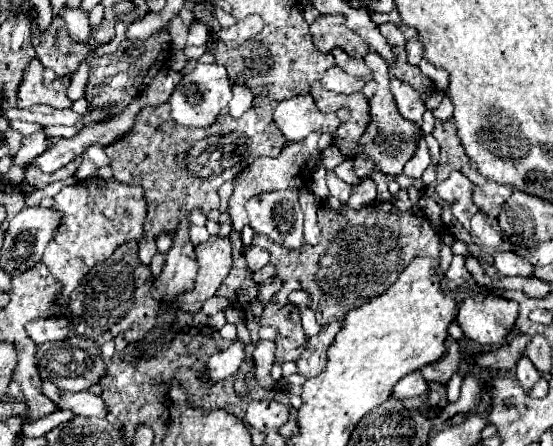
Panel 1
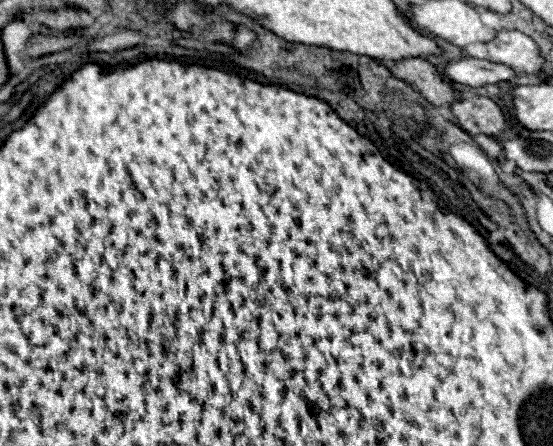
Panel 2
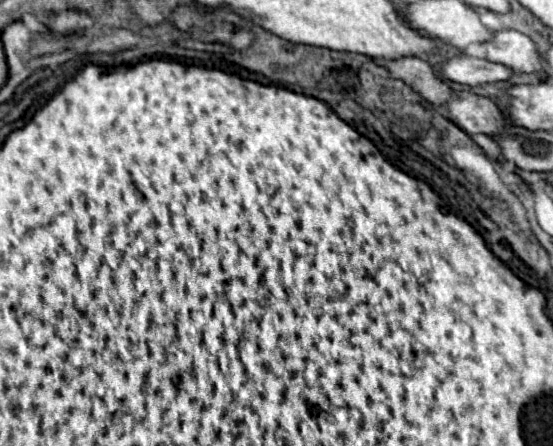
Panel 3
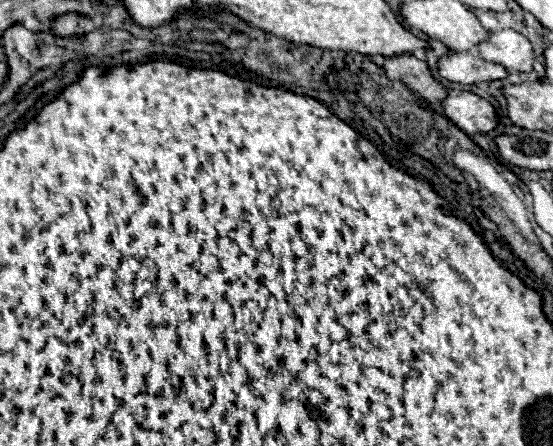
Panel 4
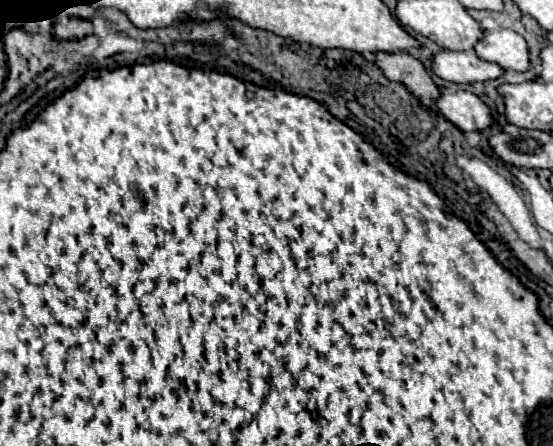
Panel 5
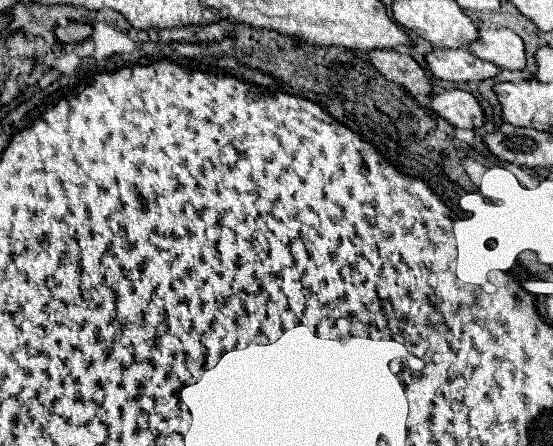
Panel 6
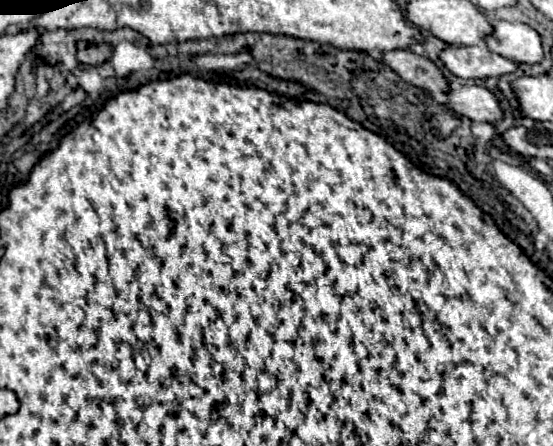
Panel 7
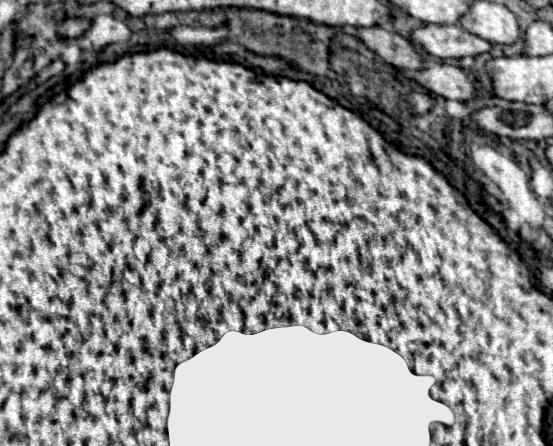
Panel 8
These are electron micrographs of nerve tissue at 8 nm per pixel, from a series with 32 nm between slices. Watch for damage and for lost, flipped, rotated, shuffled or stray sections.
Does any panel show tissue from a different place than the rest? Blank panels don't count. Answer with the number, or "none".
1

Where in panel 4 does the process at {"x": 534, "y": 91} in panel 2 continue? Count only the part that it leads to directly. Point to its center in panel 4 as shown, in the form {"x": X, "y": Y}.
{"x": 544, "y": 105}

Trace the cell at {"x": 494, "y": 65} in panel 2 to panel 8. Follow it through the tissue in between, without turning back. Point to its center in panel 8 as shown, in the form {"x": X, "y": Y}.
{"x": 442, "y": 41}

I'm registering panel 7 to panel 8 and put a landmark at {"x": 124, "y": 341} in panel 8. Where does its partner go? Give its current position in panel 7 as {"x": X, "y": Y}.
{"x": 153, "y": 369}

